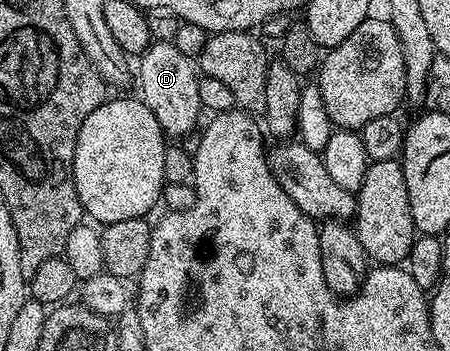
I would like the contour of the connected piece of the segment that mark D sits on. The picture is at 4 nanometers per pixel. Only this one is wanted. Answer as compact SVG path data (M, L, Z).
M155 41L138 58L137 63L141 91L139 98L147 105L147 109L151 109L151 113L155 113L155 121L159 121L166 136L189 135L193 130L196 132L197 118L203 115L203 108L199 101L200 76L194 60L189 55L180 53L173 42Z

